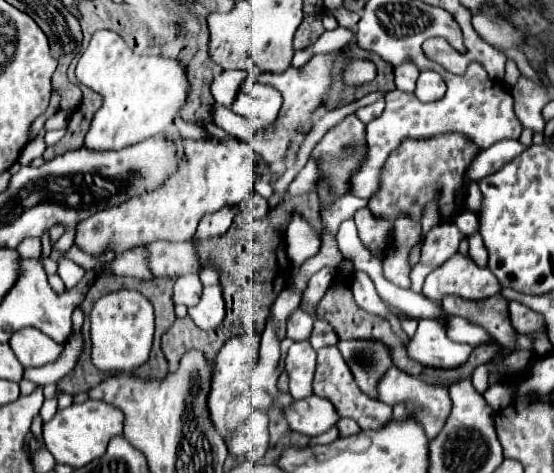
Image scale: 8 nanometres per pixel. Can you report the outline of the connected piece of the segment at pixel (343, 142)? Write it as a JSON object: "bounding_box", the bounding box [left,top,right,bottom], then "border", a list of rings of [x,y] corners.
{"bounding_box":[312,115,368,211],"border":[[[348,115],[340,125],[330,129],[324,135],[324,139],[314,147],[312,159],[316,159],[316,163],[320,163],[320,167],[324,167],[324,179],[320,179],[320,183],[316,183],[320,211],[328,209],[336,199],[350,193],[348,179],[352,179],[352,171],[356,171],[356,163],[360,163],[360,159],[364,159],[364,151],[368,151],[366,139],[364,139],[364,129],[366,129],[366,125],[356,115]]]}

